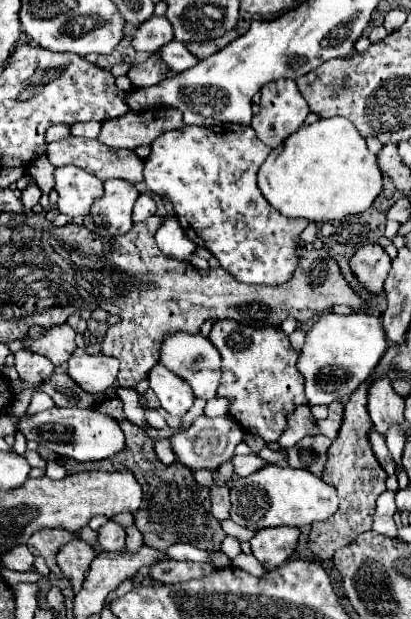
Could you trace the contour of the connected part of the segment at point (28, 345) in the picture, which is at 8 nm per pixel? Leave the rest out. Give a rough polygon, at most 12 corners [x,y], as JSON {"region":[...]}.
{"region":[[67,323],[25,335],[23,349],[45,355],[63,367],[77,333]]}

